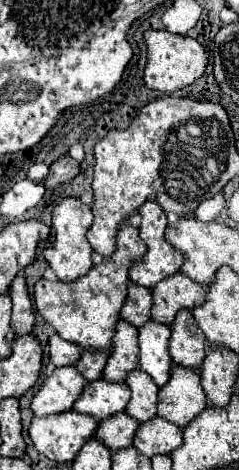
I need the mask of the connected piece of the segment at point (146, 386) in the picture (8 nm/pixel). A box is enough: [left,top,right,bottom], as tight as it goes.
[125,368,157,422]

